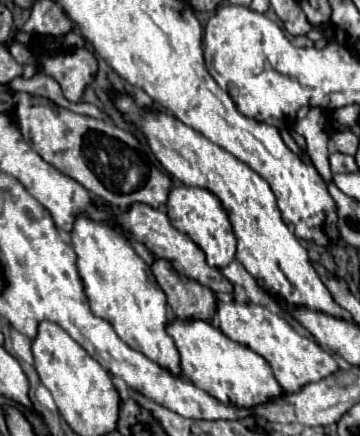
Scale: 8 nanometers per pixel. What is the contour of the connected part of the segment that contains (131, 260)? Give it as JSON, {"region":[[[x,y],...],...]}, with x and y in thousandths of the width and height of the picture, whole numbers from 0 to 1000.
{"region":[[[225,491],[208,500],[197,528],[197,564],[214,583],[214,624],[258,720],[303,734],[353,794],[481,858],[503,858],[497,807],[458,757],[458,739],[469,734],[464,683],[431,647],[419,615],[375,583],[364,560],[297,509]]]}

